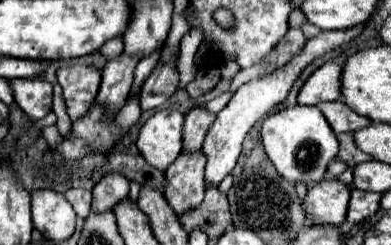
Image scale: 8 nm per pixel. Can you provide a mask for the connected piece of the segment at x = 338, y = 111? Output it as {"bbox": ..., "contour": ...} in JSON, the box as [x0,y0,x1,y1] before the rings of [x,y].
{"bbox":[317,99,371,133],"contour":[[[341,99],[331,101],[331,103],[319,103],[317,105],[321,109],[321,113],[325,115],[327,123],[331,125],[331,129],[335,133],[345,133],[345,131],[357,131],[363,129],[371,123],[371,119],[357,115],[355,111],[351,111]]]}

